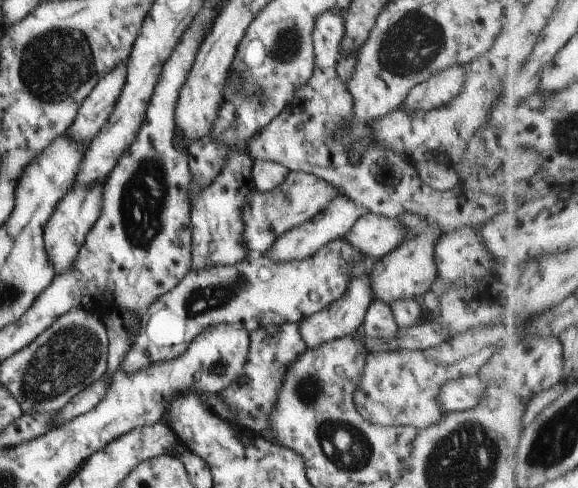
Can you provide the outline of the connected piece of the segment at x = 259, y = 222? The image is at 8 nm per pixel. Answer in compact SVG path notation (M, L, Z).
M300 171L288 172L284 180L270 192L249 191L241 210L244 220L243 243L247 248L247 256L255 258L264 255L277 236L284 235L286 231L293 232L298 225L322 212L338 194L340 192L335 186Z

